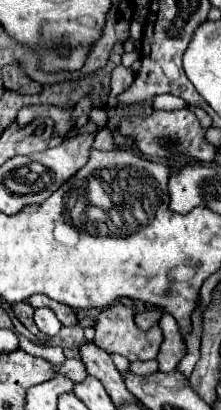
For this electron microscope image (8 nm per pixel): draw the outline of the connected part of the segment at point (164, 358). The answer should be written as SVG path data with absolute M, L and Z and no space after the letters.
M171 314L162 315L160 328L164 332L164 344L158 354L158 364L160 364L160 370L172 372L180 364L180 360L188 354L188 348L178 330L178 324Z

